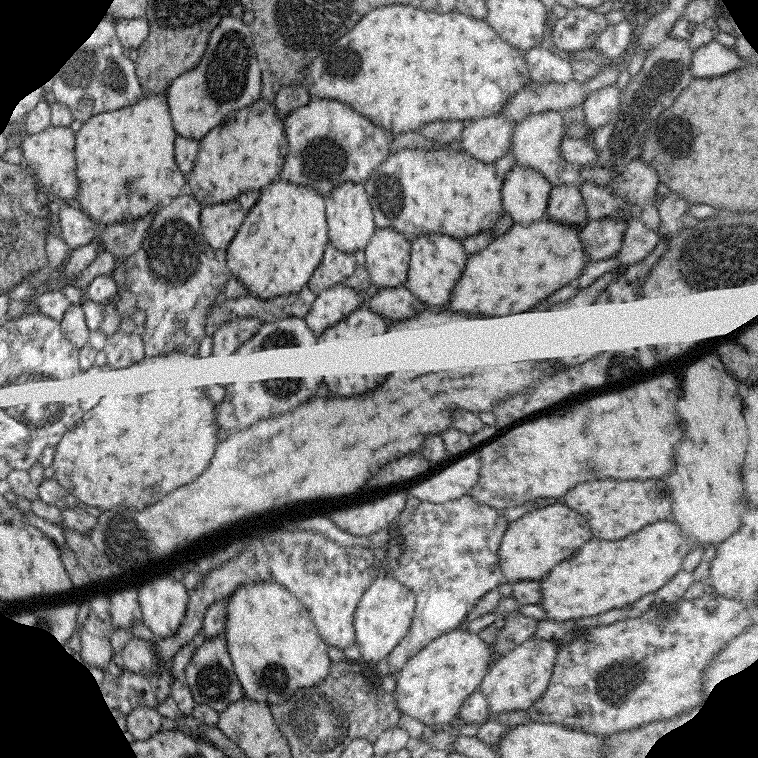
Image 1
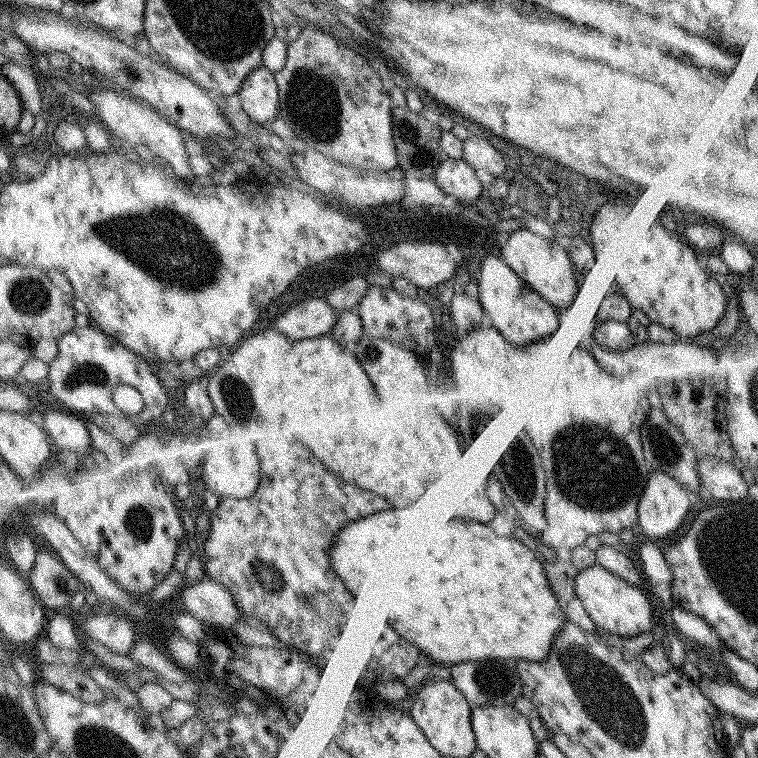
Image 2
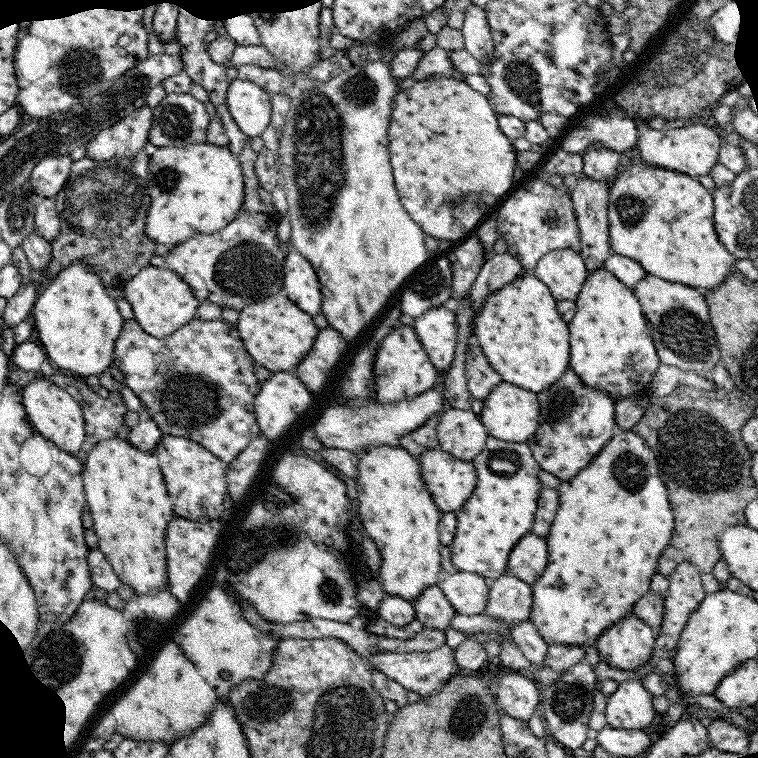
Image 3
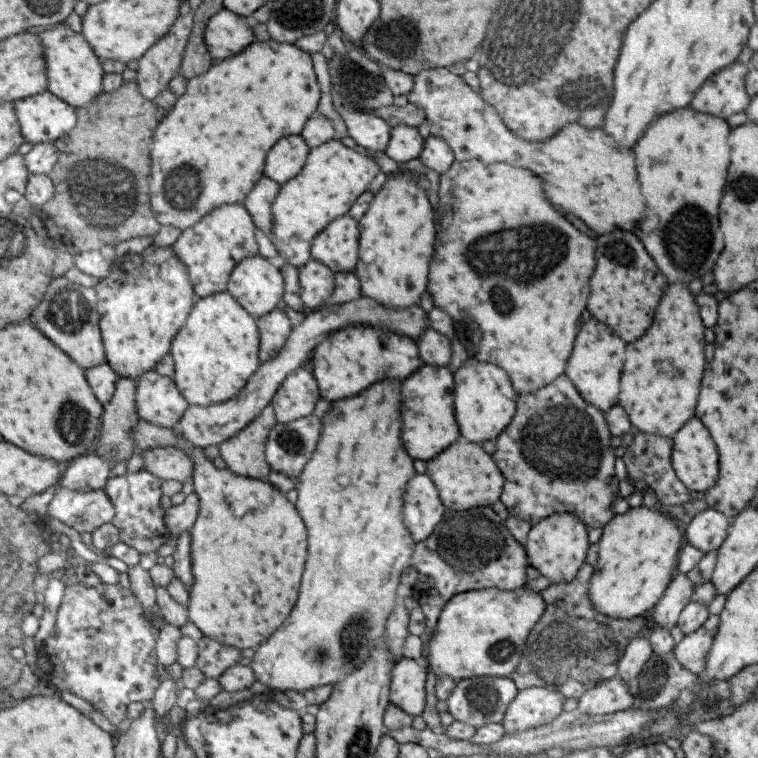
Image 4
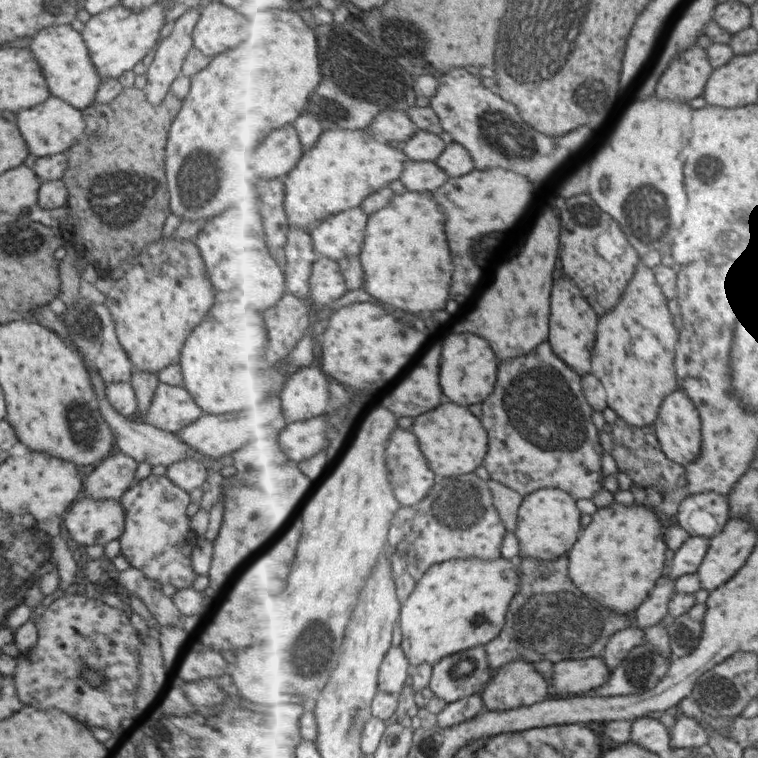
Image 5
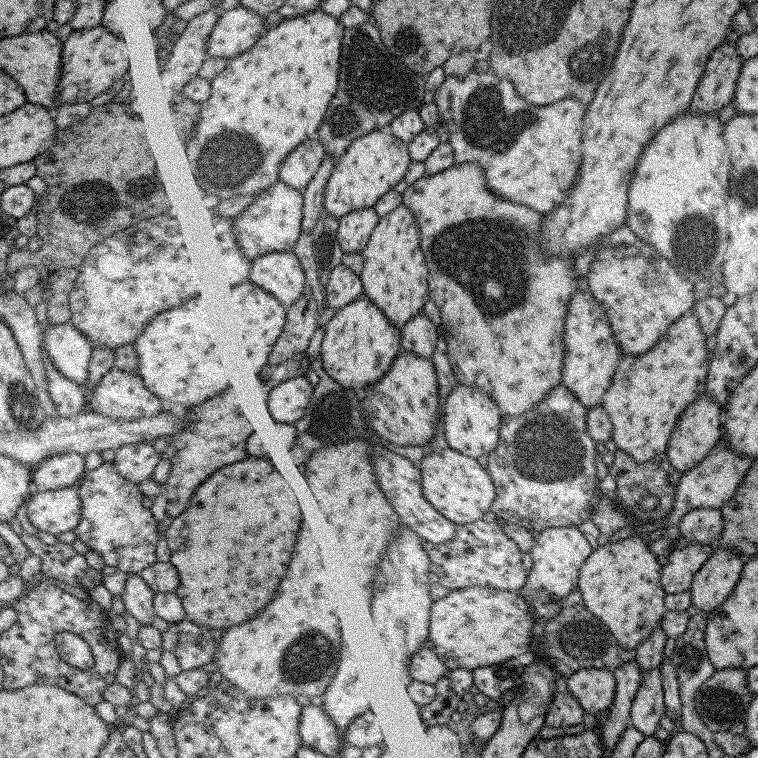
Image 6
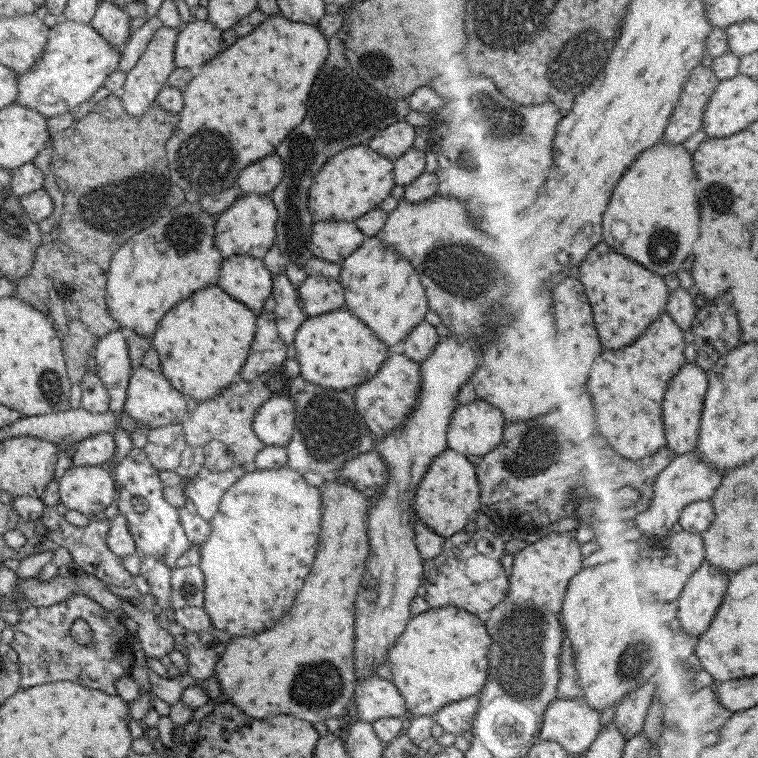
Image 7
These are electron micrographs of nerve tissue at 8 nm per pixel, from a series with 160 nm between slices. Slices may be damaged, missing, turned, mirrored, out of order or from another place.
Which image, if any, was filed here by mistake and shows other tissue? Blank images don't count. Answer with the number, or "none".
2

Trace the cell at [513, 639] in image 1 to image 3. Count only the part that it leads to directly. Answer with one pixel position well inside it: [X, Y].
[102, 415]

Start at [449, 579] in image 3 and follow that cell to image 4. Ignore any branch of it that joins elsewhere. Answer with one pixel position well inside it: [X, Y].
[371, 133]

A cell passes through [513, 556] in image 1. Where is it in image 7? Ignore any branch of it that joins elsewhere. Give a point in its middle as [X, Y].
[578, 343]

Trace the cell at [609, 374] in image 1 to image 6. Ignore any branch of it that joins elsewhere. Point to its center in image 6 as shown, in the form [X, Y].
[496, 304]

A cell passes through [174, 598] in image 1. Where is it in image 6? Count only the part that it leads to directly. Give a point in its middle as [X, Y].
[426, 667]

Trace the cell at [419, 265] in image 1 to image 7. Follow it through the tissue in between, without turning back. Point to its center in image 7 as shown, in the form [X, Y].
[333, 242]

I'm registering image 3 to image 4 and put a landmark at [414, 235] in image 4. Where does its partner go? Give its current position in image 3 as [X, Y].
[380, 514]

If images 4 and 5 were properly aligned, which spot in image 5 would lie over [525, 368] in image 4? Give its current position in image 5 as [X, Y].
[511, 331]

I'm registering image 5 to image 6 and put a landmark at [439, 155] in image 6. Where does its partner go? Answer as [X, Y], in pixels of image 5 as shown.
[447, 164]

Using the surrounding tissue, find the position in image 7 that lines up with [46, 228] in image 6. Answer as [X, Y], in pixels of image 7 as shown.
[71, 235]

